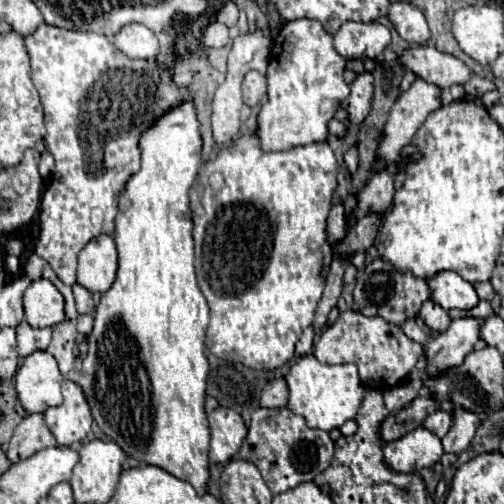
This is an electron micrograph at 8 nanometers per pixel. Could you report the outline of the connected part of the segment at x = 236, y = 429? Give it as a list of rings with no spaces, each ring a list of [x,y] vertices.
[[[223,406],[207,414],[207,422],[211,432],[209,462],[225,464],[239,452],[241,442],[247,436],[247,426],[233,408],[223,408]]]

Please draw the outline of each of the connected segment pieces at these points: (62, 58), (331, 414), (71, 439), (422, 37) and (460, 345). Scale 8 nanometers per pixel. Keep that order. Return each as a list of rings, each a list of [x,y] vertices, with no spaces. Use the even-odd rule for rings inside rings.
[[[41,24],[35,34],[25,38],[25,46],[31,56],[33,84],[45,110],[45,146],[57,164],[55,176],[41,200],[41,232],[35,252],[51,264],[51,268],[67,286],[73,286],[77,282],[77,254],[81,248],[93,236],[111,234],[115,230],[113,220],[117,216],[119,192],[127,178],[139,170],[139,136],[171,106],[183,102],[187,98],[187,90],[171,82],[171,72],[167,68],[149,60],[129,60],[103,34]]]
[[[305,354],[297,362],[293,362],[289,372],[285,374],[285,380],[289,388],[287,408],[293,414],[303,416],[311,428],[319,428],[325,432],[333,428],[341,428],[347,420],[355,418],[365,392],[357,376],[355,364],[327,366],[327,364],[319,364],[319,360],[313,354]]]
[[[63,380],[61,388],[65,400],[61,406],[45,410],[45,422],[59,444],[73,446],[87,438],[93,424],[93,416],[79,384]]]
[[[393,2],[389,8],[389,20],[407,42],[425,44],[431,38],[423,12],[411,2]]]
[[[465,316],[451,320],[449,328],[435,338],[427,340],[427,374],[437,376],[439,372],[459,366],[463,358],[473,350],[479,340],[479,328],[483,318]]]

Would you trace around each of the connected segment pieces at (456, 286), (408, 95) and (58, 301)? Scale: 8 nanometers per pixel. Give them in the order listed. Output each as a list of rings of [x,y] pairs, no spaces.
[[[451,270],[437,272],[427,280],[427,284],[431,290],[431,300],[437,302],[443,310],[449,308],[469,310],[479,302],[473,284],[465,282],[457,272]]]
[[[417,78],[417,80],[411,84],[411,88],[409,88],[407,92],[403,92],[403,94],[397,98],[395,106],[391,108],[389,120],[387,120],[387,124],[385,124],[385,138],[381,140],[381,144],[379,144],[379,148],[377,148],[377,160],[373,162],[373,170],[381,170],[381,166],[387,164],[387,162],[397,162],[401,148],[409,144],[409,140],[413,138],[413,134],[417,132],[417,128],[419,128],[419,126],[425,122],[425,118],[427,118],[433,110],[437,110],[439,106],[441,106],[441,88],[439,88],[437,84],[425,82],[423,78]]]
[[[45,278],[31,282],[23,296],[25,316],[33,328],[55,326],[65,320],[63,294]]]

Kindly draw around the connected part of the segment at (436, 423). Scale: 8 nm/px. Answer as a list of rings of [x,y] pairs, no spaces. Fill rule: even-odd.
[[[443,410],[433,412],[433,416],[429,416],[429,420],[425,420],[423,424],[423,428],[429,428],[437,438],[443,438],[449,432],[449,426],[451,426],[451,414]]]

